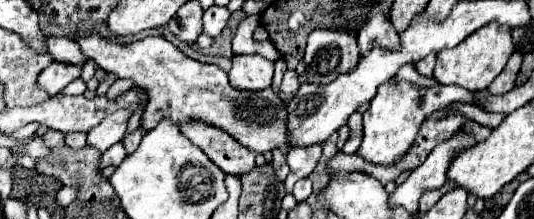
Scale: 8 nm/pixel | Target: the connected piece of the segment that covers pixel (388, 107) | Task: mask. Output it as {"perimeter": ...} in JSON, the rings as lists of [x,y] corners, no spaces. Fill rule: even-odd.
{"perimeter":[[[388,80],[378,88],[376,98],[370,102],[370,108],[364,112],[364,140],[358,150],[360,156],[366,160],[372,160],[374,164],[392,164],[396,162],[414,142],[424,118],[432,114],[434,110],[446,106],[446,104],[478,104],[476,96],[470,94],[470,90],[460,86],[442,86],[436,88],[418,88],[410,82],[400,80]]]}

